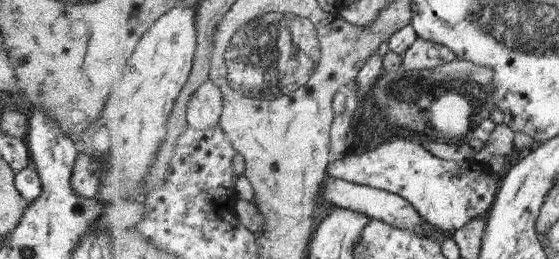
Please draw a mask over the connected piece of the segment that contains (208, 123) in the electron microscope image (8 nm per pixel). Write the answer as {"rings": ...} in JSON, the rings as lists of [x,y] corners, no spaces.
{"rings":[[[209,80],[191,96],[186,116],[191,128],[208,130],[220,125],[223,113],[224,93]]]}

